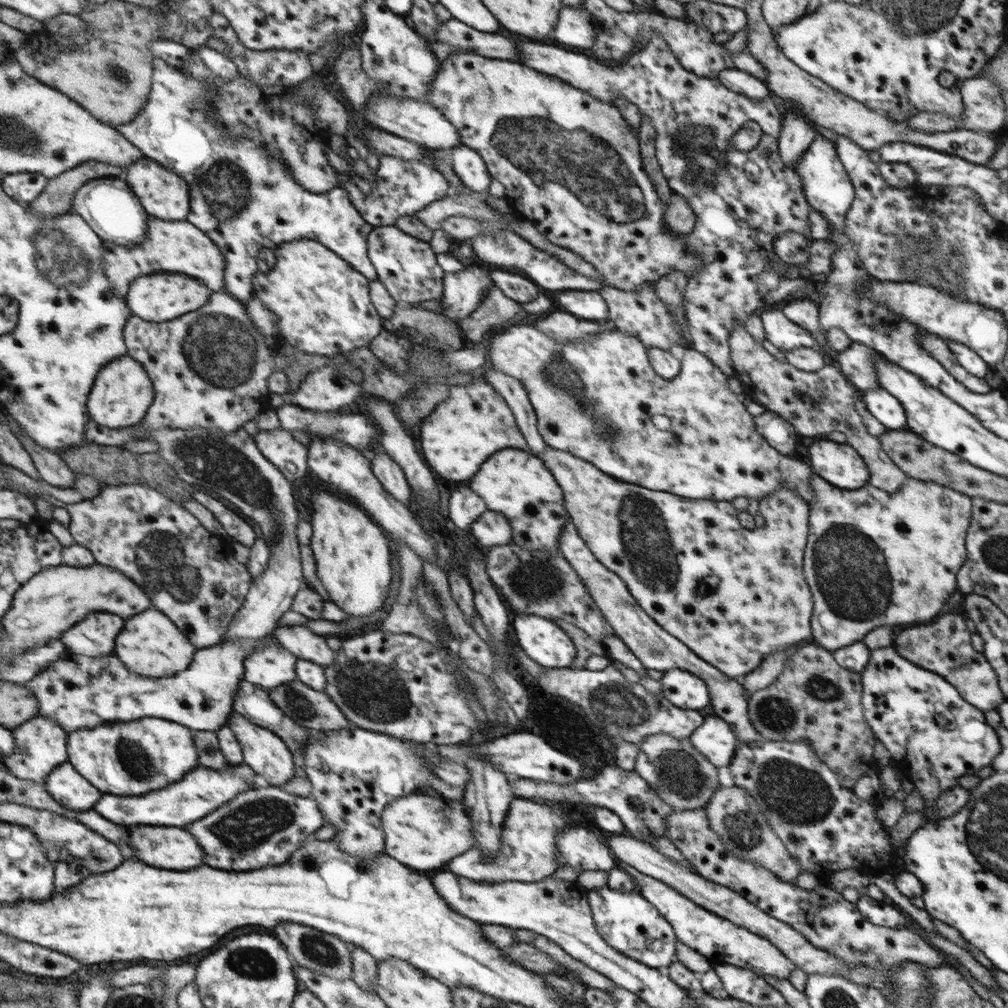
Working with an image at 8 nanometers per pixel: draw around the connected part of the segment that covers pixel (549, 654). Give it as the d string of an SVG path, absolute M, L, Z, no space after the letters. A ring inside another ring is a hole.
M517 614L513 620L515 644L544 668L565 668L574 662L576 650L567 633L543 617Z

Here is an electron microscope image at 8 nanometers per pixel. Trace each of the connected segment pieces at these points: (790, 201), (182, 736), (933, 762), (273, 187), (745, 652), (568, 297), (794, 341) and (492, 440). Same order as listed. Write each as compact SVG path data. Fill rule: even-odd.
M659 34L651 35L647 43L638 46L621 64L605 64L590 60L581 53L519 40L517 52L521 52L518 63L526 68L560 78L573 85L573 88L581 89L603 102L613 104L613 99L621 95L637 107L641 116L651 121L655 129L654 150L662 176L672 192L681 195L695 213L694 226L684 236L685 247L693 249L693 253L703 259L703 266L697 268L697 275L689 276L683 294L689 345L691 349L696 349L708 357L725 376L733 376L727 337L735 325L735 319L743 325L743 321L749 318L749 315L759 311L757 275L777 265L779 274L786 274L792 266L794 274L795 271L799 271L799 276L803 279L813 276L812 270L805 263L789 265L781 262L775 254L775 239L785 231L801 233L807 242L813 242L808 224L809 204L804 196L800 177L780 157L782 114L776 99L772 96L751 99L725 88L717 77L697 77L695 73L688 72L680 65ZM748 121L756 122L760 126L762 137L759 143L747 152L731 151L732 137Z
M163 718L111 722L71 732L68 736L69 762L104 793L147 795L183 780L188 772L201 766L196 734L192 728Z
M892 645L873 649L860 674L864 686L861 702L864 706L864 716L871 726L872 732L877 736L877 742L881 742L885 750L891 754L892 763L897 767L901 776L911 782L914 788L921 793L923 820L939 819L936 802L937 798L940 798L940 794L956 786L956 778L959 776L975 775L980 768L989 766L1002 750L1000 738L997 737L997 734L993 734L993 728L989 728L985 724L985 718L981 712L977 712L977 707L965 701L954 685L949 684L949 681L946 681L940 674L905 660ZM937 706L945 708L951 714L953 728L949 728L949 726L941 728L935 721Z
M156 58L154 70L153 90L147 106L141 110L137 118L125 125L117 126L116 130L123 134L128 142L141 148L141 152L145 152L145 157L156 160L165 168L176 172L190 184L192 214L189 214L188 221L197 225L197 228L214 240L225 254L225 260L228 261L228 266L225 267L225 292L232 293L243 302L249 302L254 296L252 281L259 272L257 258L261 248L276 250L283 243L299 239L323 243L349 261L365 279L376 280L376 270L368 256L367 244L368 234L373 226L364 220L343 186L335 187L328 196L309 192L283 163L282 157L275 157L269 153L264 140L234 136L232 129L220 118L217 99L213 99L209 91L213 88L211 81L186 76L182 70L159 58Z
M545 446L540 458L544 464L549 464L549 468L553 468L553 476L557 476L556 484L561 484L561 488L565 488L563 506L591 555L624 582L628 593L655 624L683 643L690 651L694 651L701 660L714 666L719 672L732 679L739 674L747 675L753 671L755 666L760 666L761 658L766 658L769 654L773 654L773 651L781 650L781 647L788 648L790 644L811 636L814 605L812 592L804 580L803 572L804 549L807 547L808 536L808 504L796 491L780 489L769 494L766 498L759 499L758 514L763 518L764 524L753 528L753 530L748 530L739 524L738 508L736 505L731 505L729 501L682 498L669 492L653 492L653 490L647 490L647 488L641 488L635 484L625 484L625 482L613 480L612 477L601 472L596 465L589 464L589 461L581 460L581 457L575 457L572 453L549 446Z
M573 289L561 290L557 294L557 304L561 310L589 321L605 320L608 308L603 298L597 291L574 291Z
M777 309L759 312L759 318L762 322L764 338L779 350L795 347L814 348L815 339L805 329L785 324L781 312Z
M483 376L472 383L453 386L448 398L423 418L419 428L419 450L423 460L435 474L445 480L451 478L451 482L471 478L479 470L479 464L501 448L529 450L512 410Z

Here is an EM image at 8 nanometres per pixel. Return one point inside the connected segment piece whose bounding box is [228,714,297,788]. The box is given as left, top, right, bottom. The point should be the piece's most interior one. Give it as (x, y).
(265, 751)

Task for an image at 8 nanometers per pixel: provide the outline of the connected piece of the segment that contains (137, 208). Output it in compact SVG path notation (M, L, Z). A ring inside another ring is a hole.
M113 177L90 180L75 193L72 212L79 213L103 240L120 245L136 245L145 242L150 215L129 183Z

